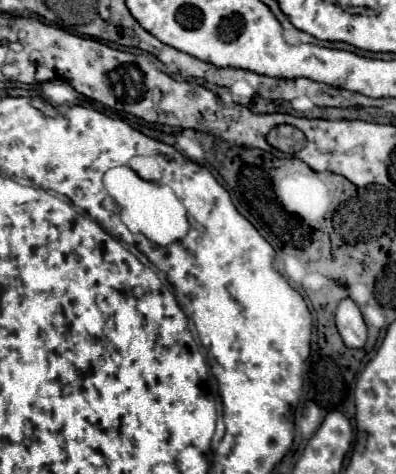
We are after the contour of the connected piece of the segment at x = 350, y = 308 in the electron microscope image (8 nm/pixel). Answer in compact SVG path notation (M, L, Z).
M345 298L339 302L335 322L337 322L337 330L343 338L343 344L347 348L363 348L365 346L367 326L361 316L361 310L357 308L357 304L351 298Z

